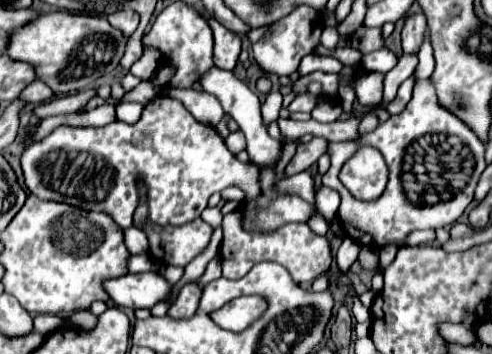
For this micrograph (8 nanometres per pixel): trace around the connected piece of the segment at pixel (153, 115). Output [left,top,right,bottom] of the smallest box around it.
[21,94,315,230]

